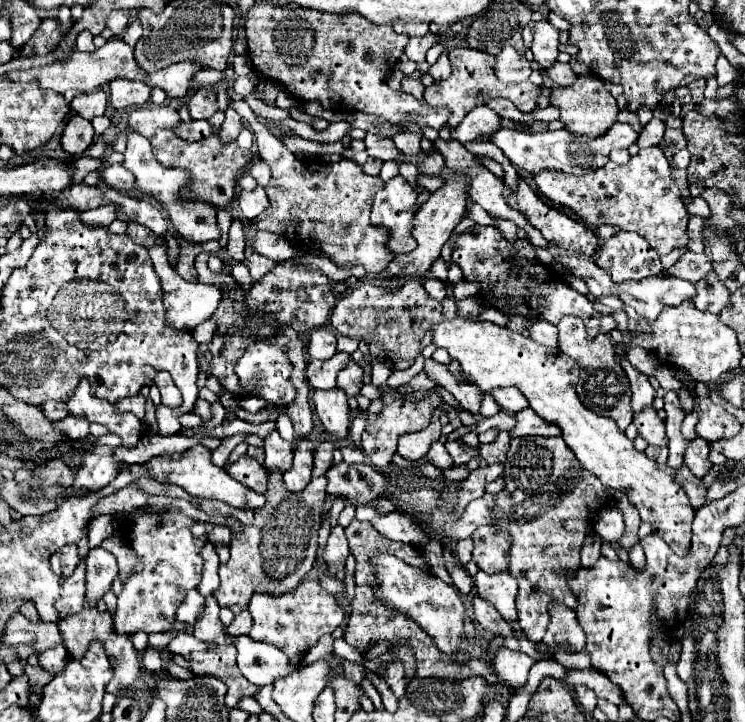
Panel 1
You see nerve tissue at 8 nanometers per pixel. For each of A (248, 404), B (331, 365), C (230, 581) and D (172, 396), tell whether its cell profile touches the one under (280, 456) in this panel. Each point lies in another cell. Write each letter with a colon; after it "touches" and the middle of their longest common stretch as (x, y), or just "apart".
A: apart
B: apart
C: touches (276, 470)
D: apart

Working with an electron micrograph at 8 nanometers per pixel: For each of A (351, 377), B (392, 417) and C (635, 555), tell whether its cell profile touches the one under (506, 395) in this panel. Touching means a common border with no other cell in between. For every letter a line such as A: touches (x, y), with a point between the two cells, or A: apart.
A: apart
B: apart
C: apart

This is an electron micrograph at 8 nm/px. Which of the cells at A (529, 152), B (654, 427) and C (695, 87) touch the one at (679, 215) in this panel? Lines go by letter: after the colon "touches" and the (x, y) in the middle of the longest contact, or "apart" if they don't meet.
A: touches (570, 172)
B: apart
C: apart

